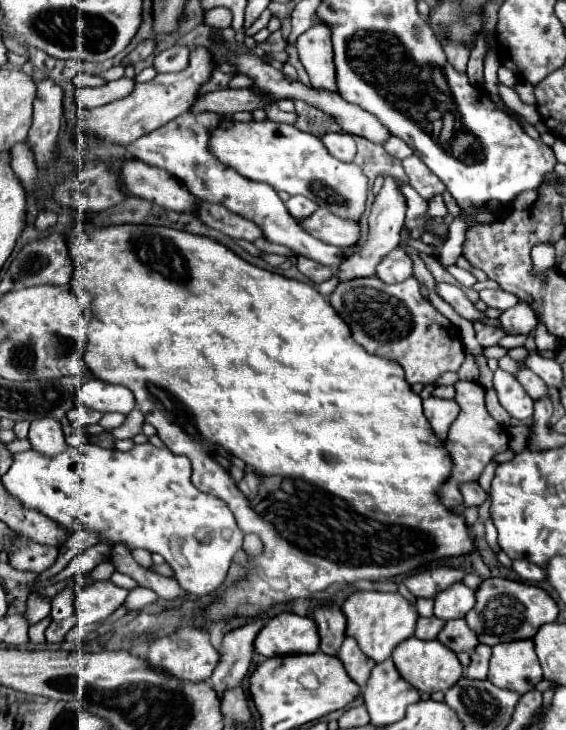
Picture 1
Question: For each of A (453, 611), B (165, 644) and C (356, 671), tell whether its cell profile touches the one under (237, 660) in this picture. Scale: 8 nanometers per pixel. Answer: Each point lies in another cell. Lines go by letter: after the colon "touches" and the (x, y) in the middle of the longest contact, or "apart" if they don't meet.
A: apart
B: touches (214, 667)
C: apart

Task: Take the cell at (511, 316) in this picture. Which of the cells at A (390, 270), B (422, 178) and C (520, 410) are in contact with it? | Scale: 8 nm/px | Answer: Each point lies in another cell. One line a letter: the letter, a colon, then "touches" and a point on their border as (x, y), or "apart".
A: apart
B: apart
C: apart

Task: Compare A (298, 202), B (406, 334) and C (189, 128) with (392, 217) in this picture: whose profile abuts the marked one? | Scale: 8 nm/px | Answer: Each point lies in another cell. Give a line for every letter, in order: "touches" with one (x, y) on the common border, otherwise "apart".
A: apart
B: touches (357, 277)
C: touches (342, 265)

